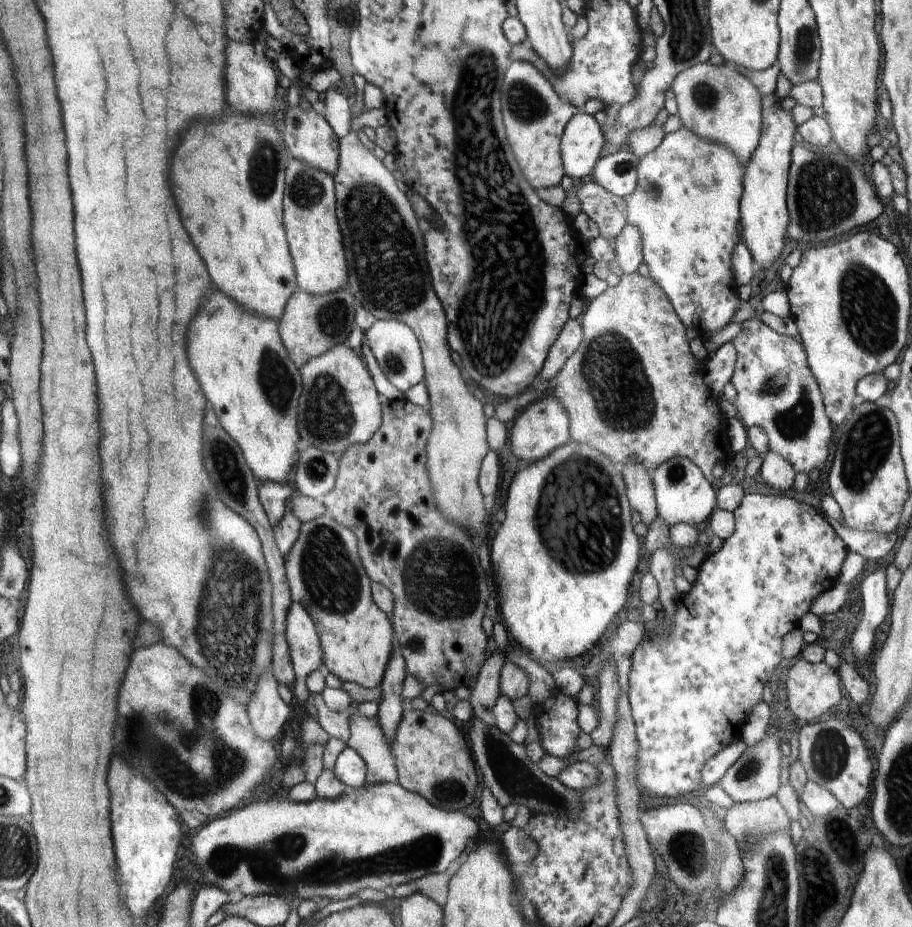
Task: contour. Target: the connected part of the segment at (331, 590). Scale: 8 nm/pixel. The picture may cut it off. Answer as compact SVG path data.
M324 513L320 518L301 523L299 536L285 560L284 576L290 586L292 602L299 602L316 624L322 644L322 670L362 688L380 687L390 662L392 636L395 632L392 632L386 614L374 604L370 596L370 578L367 570L364 570L363 559L360 558L356 535L336 522L332 514Z

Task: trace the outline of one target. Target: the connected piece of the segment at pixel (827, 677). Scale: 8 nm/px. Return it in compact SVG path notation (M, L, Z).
M801 659L790 667L787 673L788 707L795 718L814 722L832 707L837 706L845 695L843 687L840 686L838 672L828 667L824 661L813 664Z

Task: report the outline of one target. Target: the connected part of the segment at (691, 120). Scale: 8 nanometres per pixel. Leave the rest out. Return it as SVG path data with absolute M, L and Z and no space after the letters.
M695 64L676 75L671 89L676 98L678 118L684 127L698 138L730 148L742 162L748 162L759 146L763 130L763 98L748 76L738 74L734 64L730 66L730 70L724 70L719 64Z

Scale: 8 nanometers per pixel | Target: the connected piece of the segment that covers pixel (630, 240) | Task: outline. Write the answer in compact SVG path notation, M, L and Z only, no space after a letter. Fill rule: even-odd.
M626 227L622 229L620 236L612 243L615 249L615 261L618 262L623 275L636 272L643 262L643 246L640 230L636 227Z

